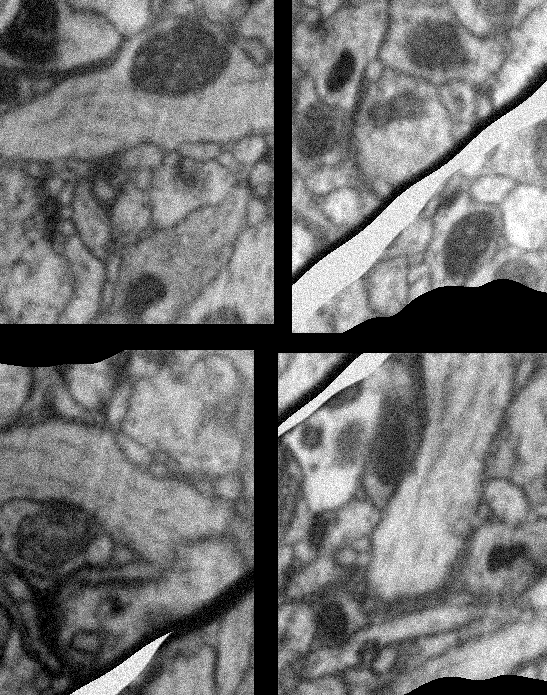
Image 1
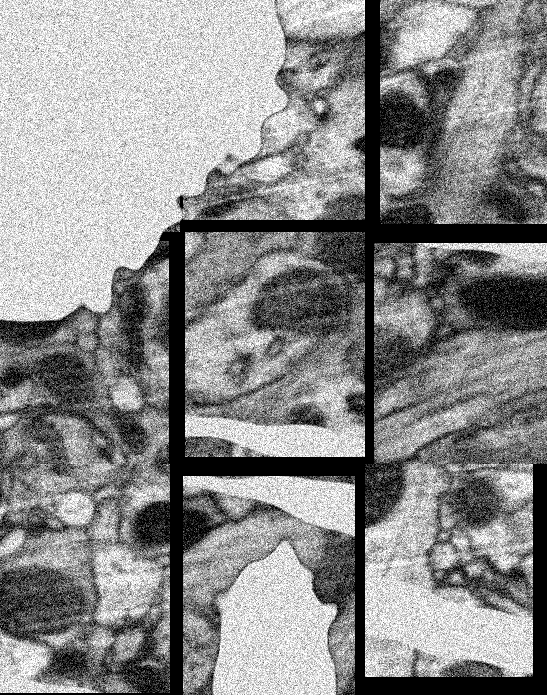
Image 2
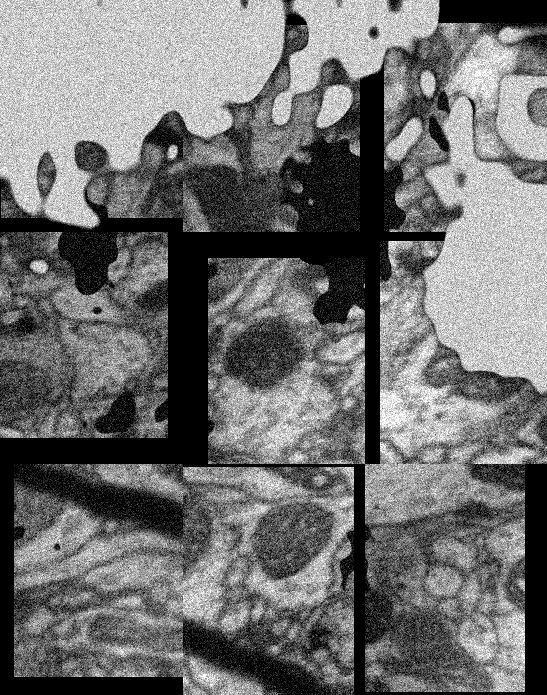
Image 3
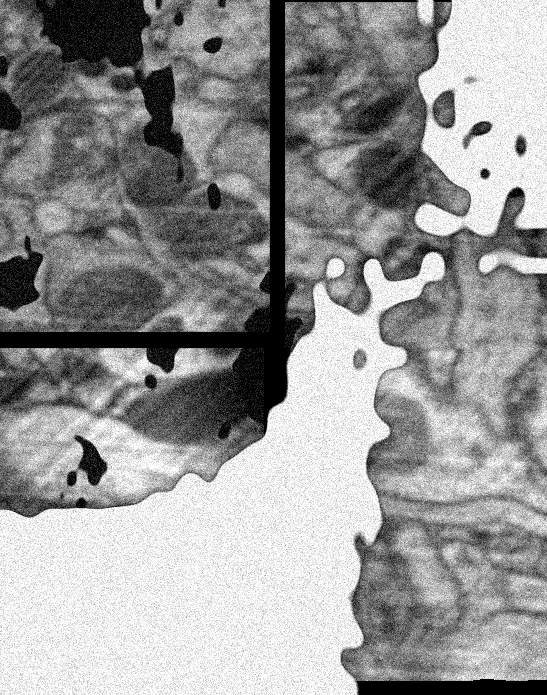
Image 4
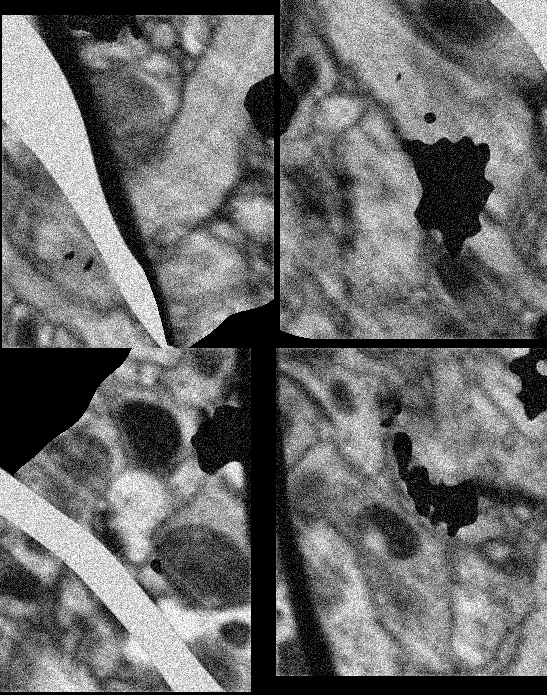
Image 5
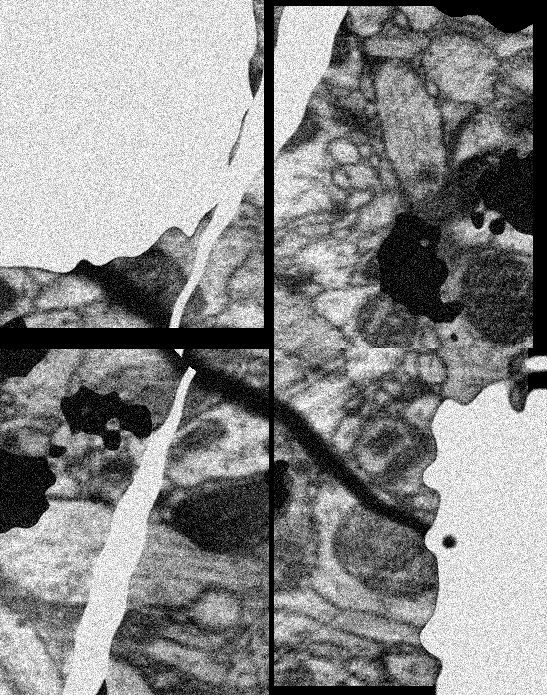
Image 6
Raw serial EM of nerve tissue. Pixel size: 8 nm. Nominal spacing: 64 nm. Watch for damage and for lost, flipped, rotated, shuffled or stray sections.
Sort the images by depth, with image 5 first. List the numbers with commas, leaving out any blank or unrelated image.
5, 1, 2, 4, 6, 3

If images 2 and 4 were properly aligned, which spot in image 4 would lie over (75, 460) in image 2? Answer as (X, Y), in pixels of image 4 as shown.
(44, 157)

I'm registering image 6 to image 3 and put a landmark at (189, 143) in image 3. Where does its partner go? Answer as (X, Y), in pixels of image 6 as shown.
(498, 135)

